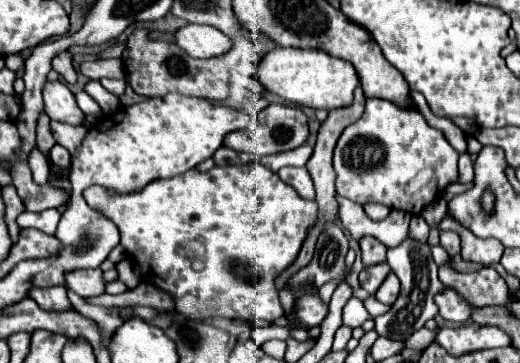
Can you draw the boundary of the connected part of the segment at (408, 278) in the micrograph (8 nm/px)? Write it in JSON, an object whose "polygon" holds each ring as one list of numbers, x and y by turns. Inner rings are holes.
{"polygon":[[406,238,398,248,388,250,388,260,392,272,400,278,400,296,390,306,390,310,376,318,378,336,388,336,392,340,406,340,416,328,422,328,430,318,438,314,438,306,434,304,434,294,440,292,442,282,438,280,438,266,432,260,430,248,416,240]]}

